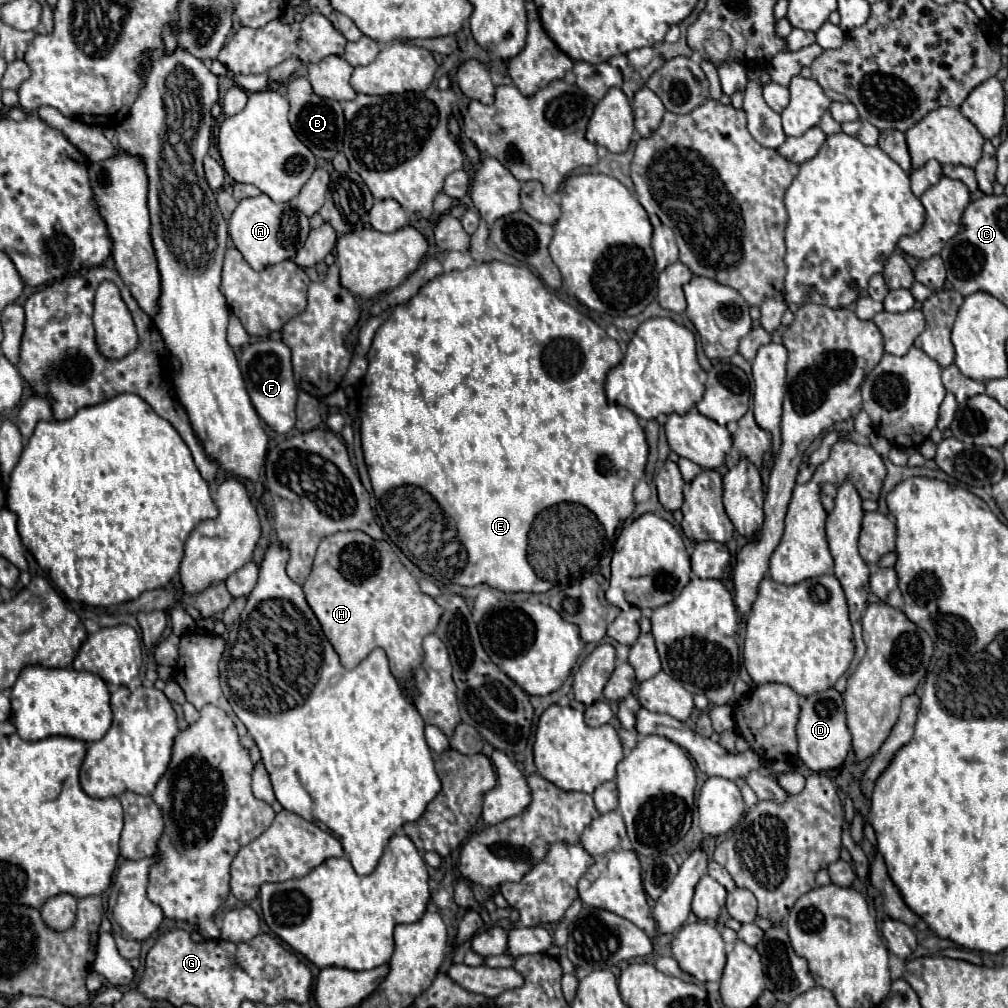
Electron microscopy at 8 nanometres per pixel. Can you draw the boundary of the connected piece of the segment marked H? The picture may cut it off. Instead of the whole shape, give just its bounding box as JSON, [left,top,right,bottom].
[303,531,443,681]

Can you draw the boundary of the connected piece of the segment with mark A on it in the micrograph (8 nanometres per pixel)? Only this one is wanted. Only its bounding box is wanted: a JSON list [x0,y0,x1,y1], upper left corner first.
[229,195,297,271]

